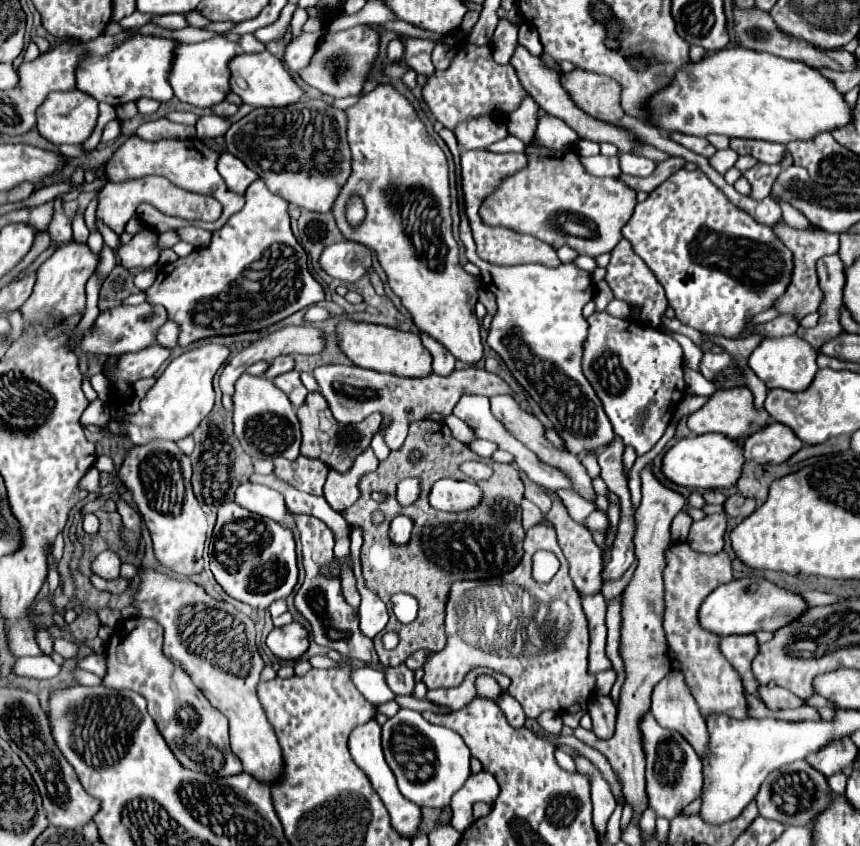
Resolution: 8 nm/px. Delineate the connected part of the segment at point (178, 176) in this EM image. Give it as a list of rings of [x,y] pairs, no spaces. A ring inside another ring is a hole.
[[[130,136],[114,152],[114,156],[108,160],[108,164],[106,164],[106,178],[110,182],[124,182],[128,178],[142,178],[142,176],[156,174],[156,176],[168,178],[172,184],[182,186],[182,188],[186,188],[190,192],[200,192],[200,194],[214,196],[216,200],[220,200],[220,204],[224,208],[222,216],[214,224],[208,224],[208,226],[196,224],[198,228],[214,232],[214,230],[222,228],[228,222],[228,218],[232,214],[236,214],[245,204],[244,195],[228,190],[228,186],[224,184],[222,176],[218,176],[216,160],[218,160],[218,154],[212,152],[210,148],[206,148],[200,140],[158,140],[158,142],[146,142],[146,140],[138,138],[138,136]]]

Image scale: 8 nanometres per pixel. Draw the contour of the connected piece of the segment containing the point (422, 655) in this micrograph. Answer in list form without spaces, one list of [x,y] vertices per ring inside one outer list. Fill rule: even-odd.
[[[416,650],[412,656],[406,658],[406,666],[408,666],[410,670],[418,670],[418,668],[422,668],[424,662],[426,662],[426,656],[428,656],[428,654],[432,654],[432,652],[430,652],[430,650]]]

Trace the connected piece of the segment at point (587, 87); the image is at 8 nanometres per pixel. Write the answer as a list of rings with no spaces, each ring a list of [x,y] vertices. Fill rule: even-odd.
[[[576,68],[562,74],[562,86],[572,96],[574,104],[596,120],[612,124],[624,116],[620,106],[622,86],[604,74]]]

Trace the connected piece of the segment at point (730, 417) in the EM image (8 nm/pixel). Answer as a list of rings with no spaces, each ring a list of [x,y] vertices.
[[[746,386],[730,388],[730,390],[716,390],[712,398],[688,418],[688,428],[694,434],[706,434],[706,432],[720,432],[724,436],[732,438],[746,438],[770,424],[770,416],[764,408],[754,406],[754,396]]]

